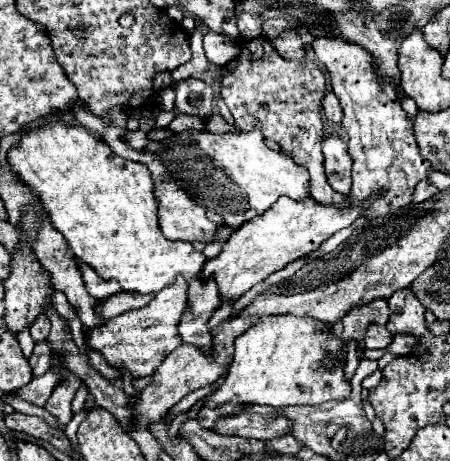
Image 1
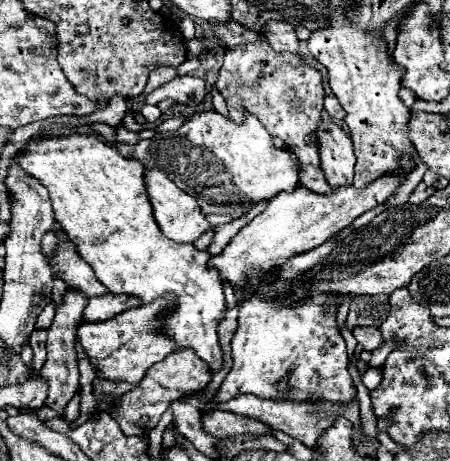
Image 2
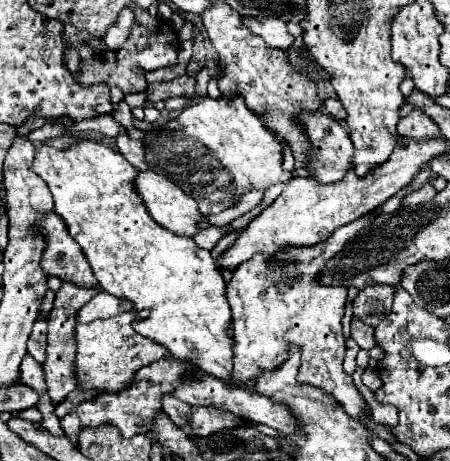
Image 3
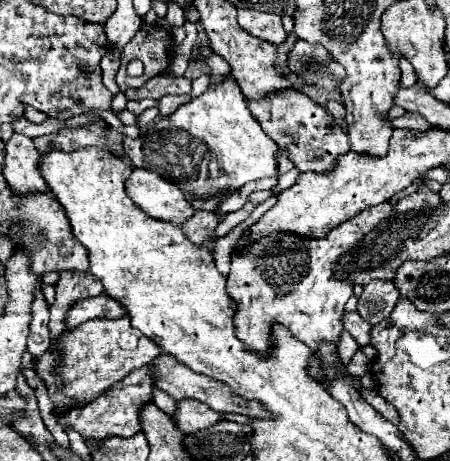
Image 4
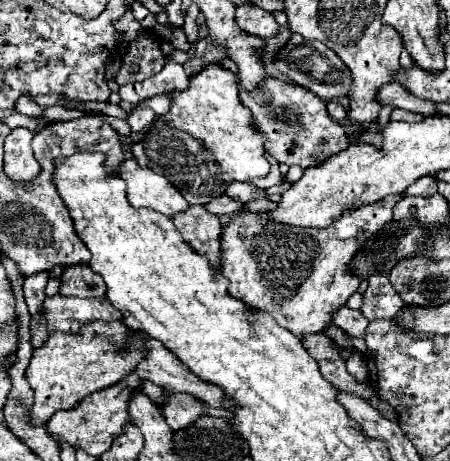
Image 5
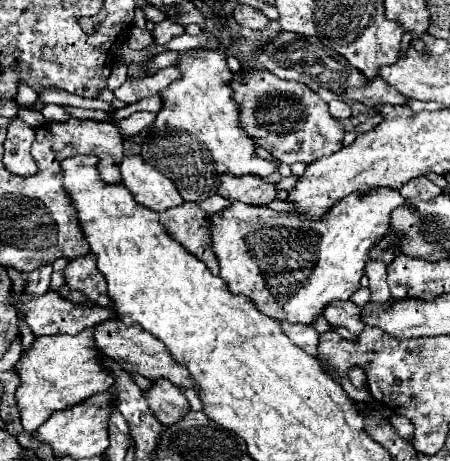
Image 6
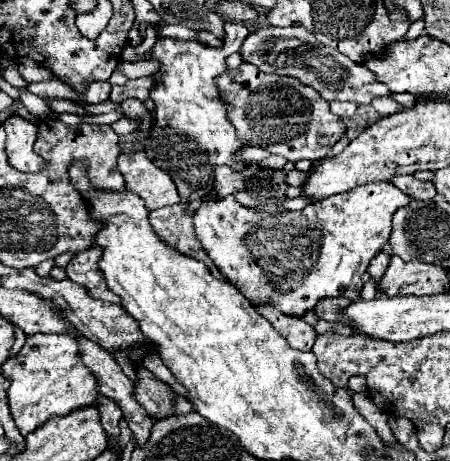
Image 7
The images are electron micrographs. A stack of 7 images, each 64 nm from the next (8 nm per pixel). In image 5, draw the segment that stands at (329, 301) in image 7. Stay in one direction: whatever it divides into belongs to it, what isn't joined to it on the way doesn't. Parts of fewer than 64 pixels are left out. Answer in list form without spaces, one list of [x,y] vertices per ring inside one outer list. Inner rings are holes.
[[[344,304],[344,306],[340,306],[340,308],[334,310],[332,324],[338,326],[338,328],[342,328],[350,336],[362,338],[364,332],[366,332],[368,320],[364,318],[364,314],[360,310],[352,310],[352,308],[348,308],[348,304]]]

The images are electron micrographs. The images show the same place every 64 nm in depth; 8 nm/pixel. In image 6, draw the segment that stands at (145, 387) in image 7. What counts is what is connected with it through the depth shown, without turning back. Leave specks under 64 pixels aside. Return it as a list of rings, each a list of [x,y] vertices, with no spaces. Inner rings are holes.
[[[152,380],[152,386],[142,394],[160,424],[174,424],[184,412],[190,410],[188,400],[170,380]]]

